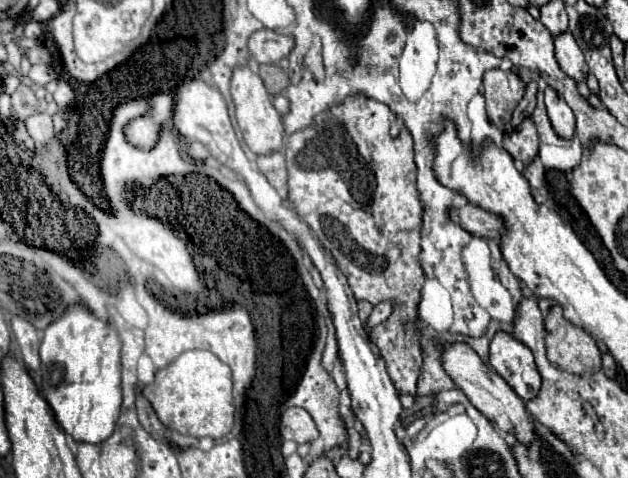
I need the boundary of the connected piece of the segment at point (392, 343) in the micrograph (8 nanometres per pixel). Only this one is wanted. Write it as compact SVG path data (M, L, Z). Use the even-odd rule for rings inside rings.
M355 93L355 95L349 95L345 97L341 103L337 105L331 105L327 111L323 111L323 117L325 119L315 119L313 125L297 131L297 133L291 133L287 137L287 147L285 147L285 153L287 153L287 171L289 171L289 199L293 201L301 221L305 221L315 237L321 241L321 245L335 257L337 261L337 267L339 271L347 277L349 281L349 287L353 291L353 297L357 301L369 301L371 305L377 305L377 303L391 303L393 305L393 313L383 321L379 323L371 333L369 333L369 339L377 345L383 361L385 361L385 367L387 367L387 373L397 389L399 395L417 395L417 381L421 377L421 369L423 369L423 349L421 349L421 337L415 329L415 321L419 319L417 315L417 307L419 307L419 301L421 301L421 289L423 289L423 283L425 283L425 271L423 271L423 263L419 259L421 255L421 225L423 225L423 213L425 213L425 207L421 205L421 199L417 197L417 165L413 161L413 137L409 137L409 131L407 127L401 129L401 133L397 137L391 137L389 129L393 125L393 121L397 119L397 115L385 105L385 103L379 103L363 93Z

